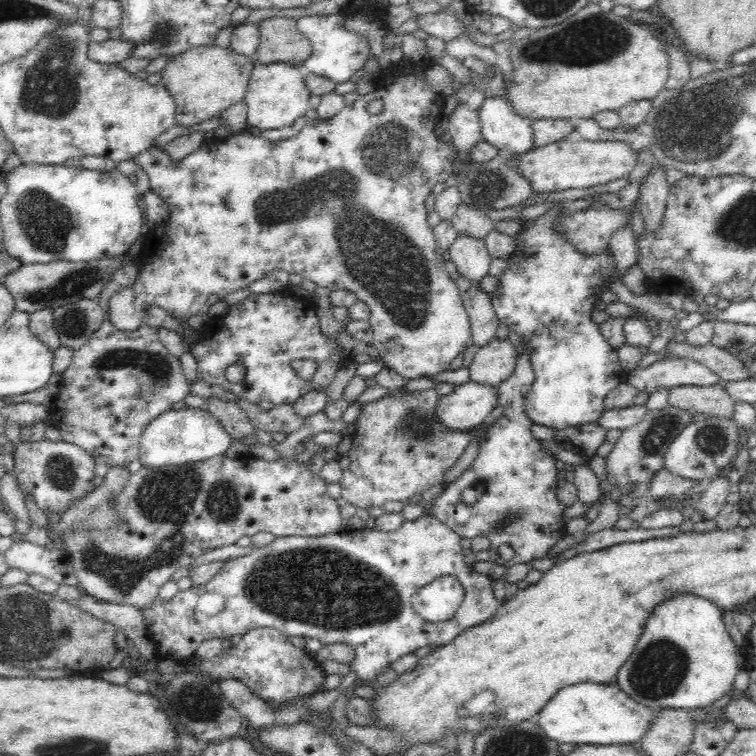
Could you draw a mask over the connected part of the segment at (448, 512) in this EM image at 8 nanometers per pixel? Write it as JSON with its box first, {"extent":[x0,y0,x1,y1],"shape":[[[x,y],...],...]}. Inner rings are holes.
{"extent":[429,350,565,566],"shape":[[[522,350],[517,359],[514,373],[497,386],[499,404],[504,407],[504,416],[491,421],[491,427],[480,440],[480,450],[469,467],[454,481],[445,485],[444,491],[433,501],[429,515],[443,522],[461,538],[476,538],[487,536],[490,540],[489,556],[496,564],[512,566],[526,563],[532,558],[544,558],[549,547],[556,544],[565,536],[562,512],[564,505],[556,499],[556,473],[560,464],[556,458],[546,450],[541,442],[535,440],[531,434],[532,421],[524,412],[525,396],[530,391],[535,375],[531,368],[530,353]],[[507,544],[515,550],[514,557],[505,560],[500,557],[498,547]]]}

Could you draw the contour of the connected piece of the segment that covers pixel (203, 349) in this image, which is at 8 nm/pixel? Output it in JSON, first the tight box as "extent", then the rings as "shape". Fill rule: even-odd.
{"extent":[192,292,347,405],"shape":[[[277,292],[250,295],[240,304],[229,306],[225,313],[210,319],[207,326],[201,331],[198,346],[194,346],[192,350],[192,356],[198,364],[199,379],[210,385],[218,385],[240,399],[258,405],[261,402],[272,402],[274,405],[294,404],[306,392],[327,389],[333,382],[337,371],[344,366],[347,358],[335,339],[329,340],[322,336],[317,312],[314,308],[308,307],[307,298],[296,296],[292,298],[292,296],[284,296]],[[306,359],[318,363],[318,370],[312,380],[302,380],[292,368],[293,360]],[[234,364],[241,364],[246,368],[246,377],[238,384],[230,382],[225,376],[226,369]]]}

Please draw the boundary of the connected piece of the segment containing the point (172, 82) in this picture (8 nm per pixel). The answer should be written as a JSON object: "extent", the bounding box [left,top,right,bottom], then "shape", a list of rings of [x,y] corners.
{"extent":[160,45,254,128],"shape":[[[218,45],[199,46],[172,57],[160,72],[160,82],[174,100],[175,122],[189,128],[243,100],[254,65],[250,57]]]}

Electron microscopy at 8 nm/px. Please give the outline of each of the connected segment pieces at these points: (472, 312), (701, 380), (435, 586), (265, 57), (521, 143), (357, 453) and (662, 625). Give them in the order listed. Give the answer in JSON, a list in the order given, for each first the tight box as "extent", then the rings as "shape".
[{"extent":[461,281,501,348],"shape":[[[470,281],[470,287],[461,293],[461,298],[471,323],[471,343],[480,348],[495,338],[501,323],[496,317],[492,296],[480,289],[479,282]]]},{"extent":[628,357,719,395],"shape":[[[674,357],[663,358],[648,368],[637,368],[628,374],[629,385],[649,395],[677,386],[712,386],[719,381],[719,377],[706,366]]]},{"extent":[411,577,464,623],"shape":[[[445,577],[417,589],[411,596],[411,603],[416,615],[426,622],[435,623],[452,618],[464,597],[462,583]]]},{"extent":[254,17,312,65],"shape":[[[271,17],[258,24],[258,39],[260,44],[256,48],[254,59],[264,64],[273,62],[289,62],[302,65],[312,52],[310,41],[298,30],[297,20],[291,17]]]},{"extent":[476,96,533,154],"shape":[[[504,96],[486,97],[476,112],[484,141],[511,154],[533,149],[531,119],[520,116]]]},{"extent":[338,387,471,510],"shape":[[[402,387],[394,390],[389,390],[388,394],[384,398],[378,398],[374,402],[369,402],[368,404],[363,404],[360,408],[359,415],[354,421],[354,428],[351,429],[354,432],[352,445],[350,450],[346,453],[349,459],[349,466],[347,470],[343,472],[340,476],[338,483],[341,486],[341,497],[345,498],[350,504],[353,504],[356,508],[365,508],[370,510],[374,506],[382,507],[385,502],[389,500],[394,501],[404,501],[414,494],[422,494],[425,490],[431,488],[436,484],[442,484],[444,482],[444,476],[446,472],[451,470],[456,462],[461,458],[462,454],[465,452],[465,449],[471,442],[471,436],[464,431],[452,430],[448,427],[444,427],[436,416],[437,411],[437,402],[439,399],[438,392],[434,388],[430,388],[423,391],[412,391],[409,392]]]},{"extent":[616,592,742,709],"shape":[[[691,592],[674,594],[656,604],[646,618],[646,624],[634,644],[632,654],[626,658],[616,674],[618,687],[639,705],[650,708],[694,709],[717,701],[731,690],[734,677],[742,668],[741,655],[726,631],[723,613],[711,600]]]}]

